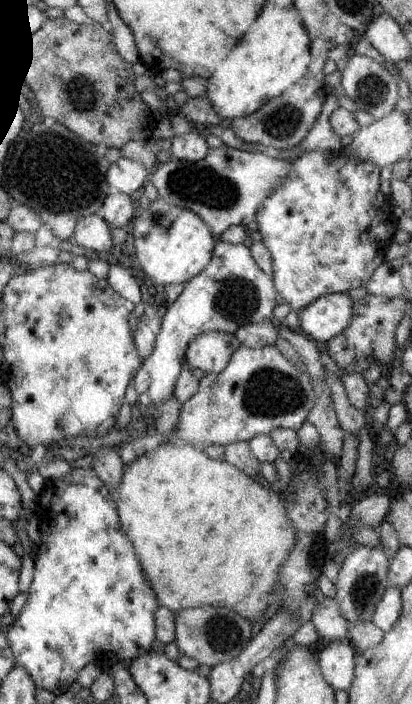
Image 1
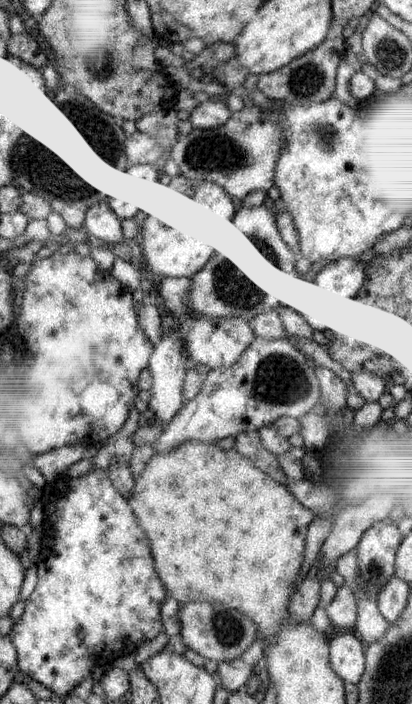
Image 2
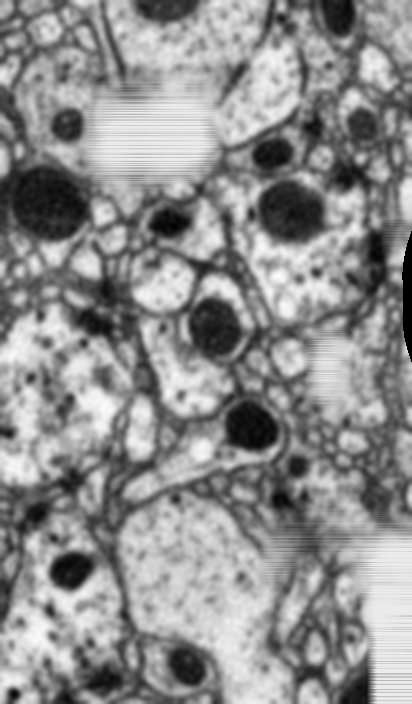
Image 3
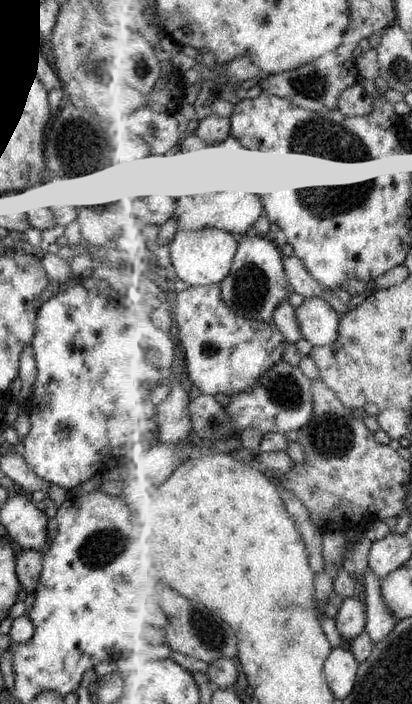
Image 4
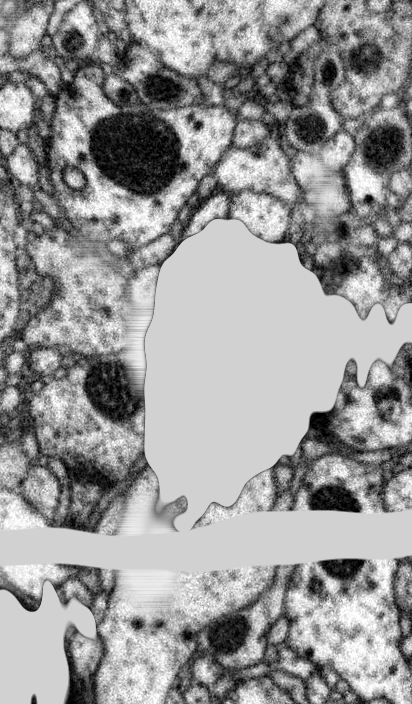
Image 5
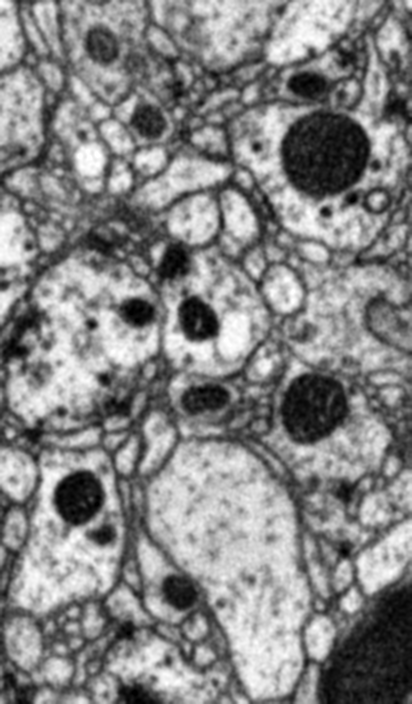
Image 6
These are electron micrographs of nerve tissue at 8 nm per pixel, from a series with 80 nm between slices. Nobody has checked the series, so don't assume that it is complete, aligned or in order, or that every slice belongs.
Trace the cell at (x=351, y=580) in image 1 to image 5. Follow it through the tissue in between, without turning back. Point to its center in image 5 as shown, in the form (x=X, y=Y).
(x=40, y=488)

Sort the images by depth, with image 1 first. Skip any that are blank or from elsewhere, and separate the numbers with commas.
1, 2, 3, 4, 5, 6

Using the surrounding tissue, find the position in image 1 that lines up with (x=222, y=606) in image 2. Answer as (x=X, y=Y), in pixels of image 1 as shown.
(x=211, y=610)

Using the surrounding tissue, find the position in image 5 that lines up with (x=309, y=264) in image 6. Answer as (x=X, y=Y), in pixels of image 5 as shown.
(x=138, y=259)

